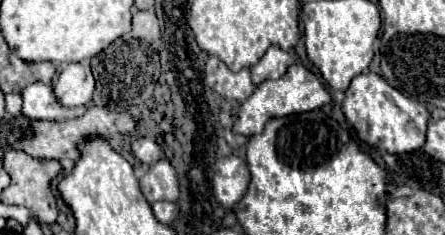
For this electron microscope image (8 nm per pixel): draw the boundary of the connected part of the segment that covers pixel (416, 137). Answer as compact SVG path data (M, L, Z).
M367 72L355 76L345 92L341 108L349 124L355 128L357 136L373 148L387 150L389 154L403 154L419 150L425 144L425 132L429 120L427 108L421 102L403 96L399 90L389 86L379 74Z

